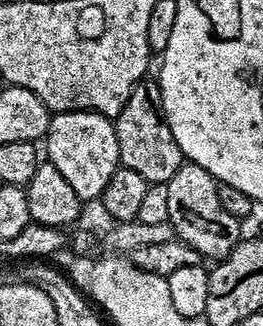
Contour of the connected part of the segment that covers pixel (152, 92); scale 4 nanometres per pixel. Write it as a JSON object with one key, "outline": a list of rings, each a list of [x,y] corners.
{"outline":[[[147,76],[132,88],[132,96],[128,96],[128,104],[124,104],[117,118],[113,119],[116,140],[118,141],[118,161],[121,165],[132,168],[132,172],[144,176],[151,184],[165,184],[176,176],[184,161],[180,144],[176,144],[176,136],[172,136],[172,128],[168,128],[162,117],[162,104],[158,97],[158,84],[153,77]]]}

